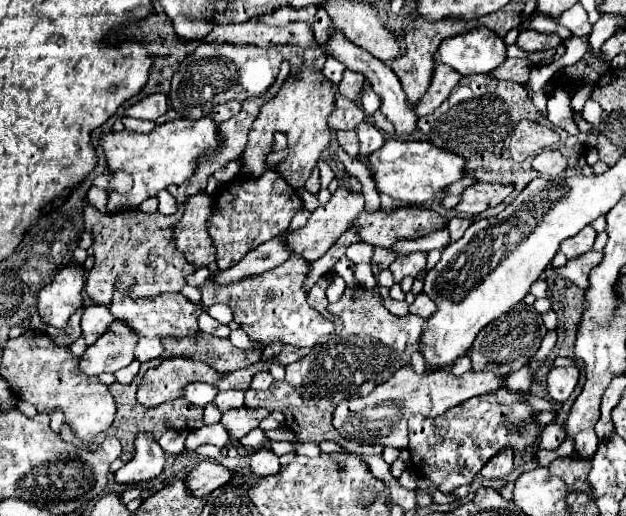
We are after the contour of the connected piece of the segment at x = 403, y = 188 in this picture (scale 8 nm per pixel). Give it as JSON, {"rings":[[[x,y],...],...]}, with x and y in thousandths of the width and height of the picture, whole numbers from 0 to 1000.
{"rings":[[[620,266],[604,297],[591,304],[591,331],[604,366],[629,386],[645,386],[652,393],[681,393],[690,386],[706,390],[712,382],[712,362],[735,351],[744,339],[744,308],[690,281],[687,273],[642,273],[636,266]]]}

